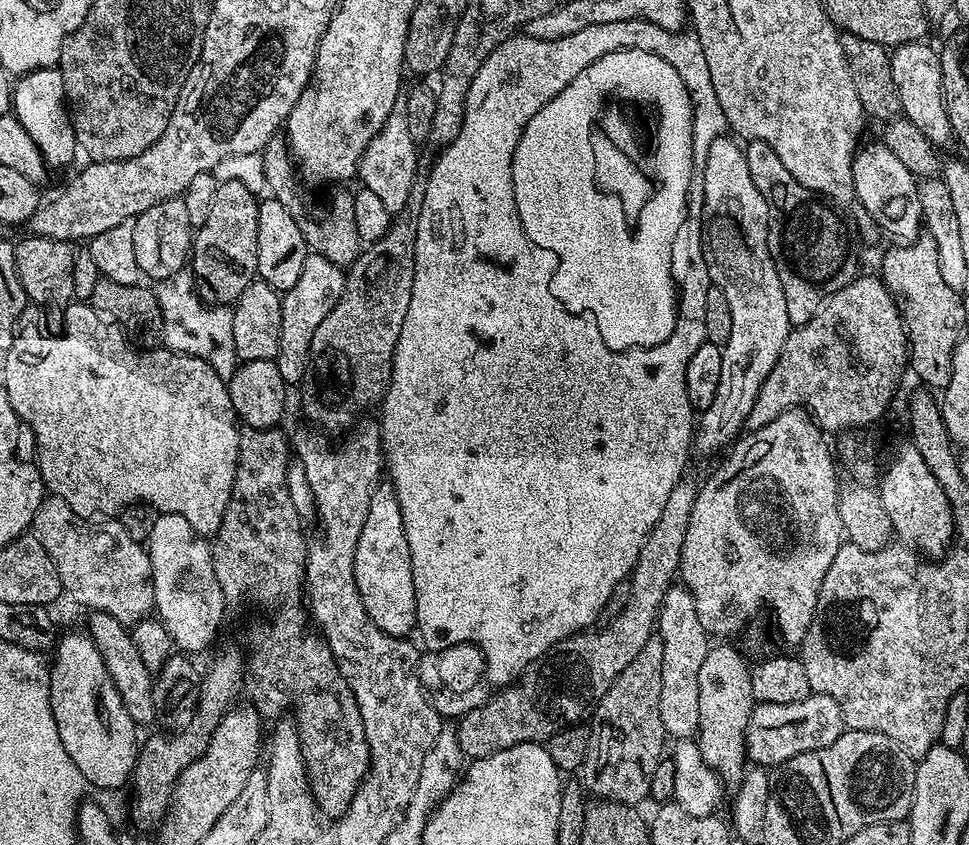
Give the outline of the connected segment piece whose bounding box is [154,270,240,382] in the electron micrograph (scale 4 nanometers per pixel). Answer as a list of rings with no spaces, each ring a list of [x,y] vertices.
[[[185,270],[171,275],[168,279],[162,279],[155,283],[154,291],[158,298],[160,308],[160,327],[162,326],[163,345],[172,352],[184,353],[190,357],[198,357],[206,360],[208,365],[215,370],[225,382],[232,380],[240,359],[237,347],[234,344],[234,318],[232,308],[229,305],[211,305],[211,310],[200,300],[195,277],[191,271]]]

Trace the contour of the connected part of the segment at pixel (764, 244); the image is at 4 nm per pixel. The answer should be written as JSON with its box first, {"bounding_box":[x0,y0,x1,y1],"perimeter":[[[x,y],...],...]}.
{"bounding_box":[694,135,793,452],"perimeter":[[[731,135],[717,136],[707,145],[708,152],[706,148],[702,156],[704,216],[709,219],[704,228],[702,264],[708,271],[709,281],[720,288],[722,294],[726,294],[726,302],[730,302],[730,338],[722,346],[722,382],[718,382],[718,394],[714,394],[712,405],[705,412],[699,413],[698,427],[694,432],[695,447],[704,452],[716,452],[724,447],[727,449],[741,435],[754,406],[754,398],[758,398],[758,390],[762,390],[766,374],[774,370],[774,362],[778,362],[778,354],[782,354],[782,346],[793,327],[786,314],[786,294],[782,294],[782,282],[778,282],[778,270],[768,245],[766,198],[758,194],[758,186],[754,186],[754,178],[750,178],[750,166],[746,166],[744,148],[735,142],[737,143]]]}

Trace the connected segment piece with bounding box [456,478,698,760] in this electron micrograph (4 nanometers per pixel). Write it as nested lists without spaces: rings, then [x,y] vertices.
[[[681,478],[674,490],[670,490],[666,507],[662,509],[658,522],[654,522],[654,530],[650,530],[638,554],[638,562],[630,577],[632,593],[629,601],[612,624],[566,637],[538,657],[511,684],[501,687],[497,696],[495,693],[485,704],[459,717],[456,740],[468,758],[481,760],[490,754],[498,754],[498,750],[519,744],[544,744],[558,730],[583,721],[580,719],[595,709],[618,674],[630,666],[638,650],[642,650],[654,634],[660,604],[668,589],[673,587],[680,570],[686,526],[690,526],[690,510],[694,510],[697,491],[697,485],[692,485],[688,478]]]

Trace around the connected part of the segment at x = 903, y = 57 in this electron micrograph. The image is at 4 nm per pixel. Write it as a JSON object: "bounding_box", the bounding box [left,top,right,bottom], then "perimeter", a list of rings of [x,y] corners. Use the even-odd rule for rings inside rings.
{"bounding_box":[890,42,952,146],"perimeter":[[[928,42],[898,44],[891,49],[890,74],[894,74],[894,86],[898,90],[903,119],[914,122],[926,138],[937,146],[952,140],[950,118],[946,118],[946,106],[942,98],[942,66],[939,51]]]}

